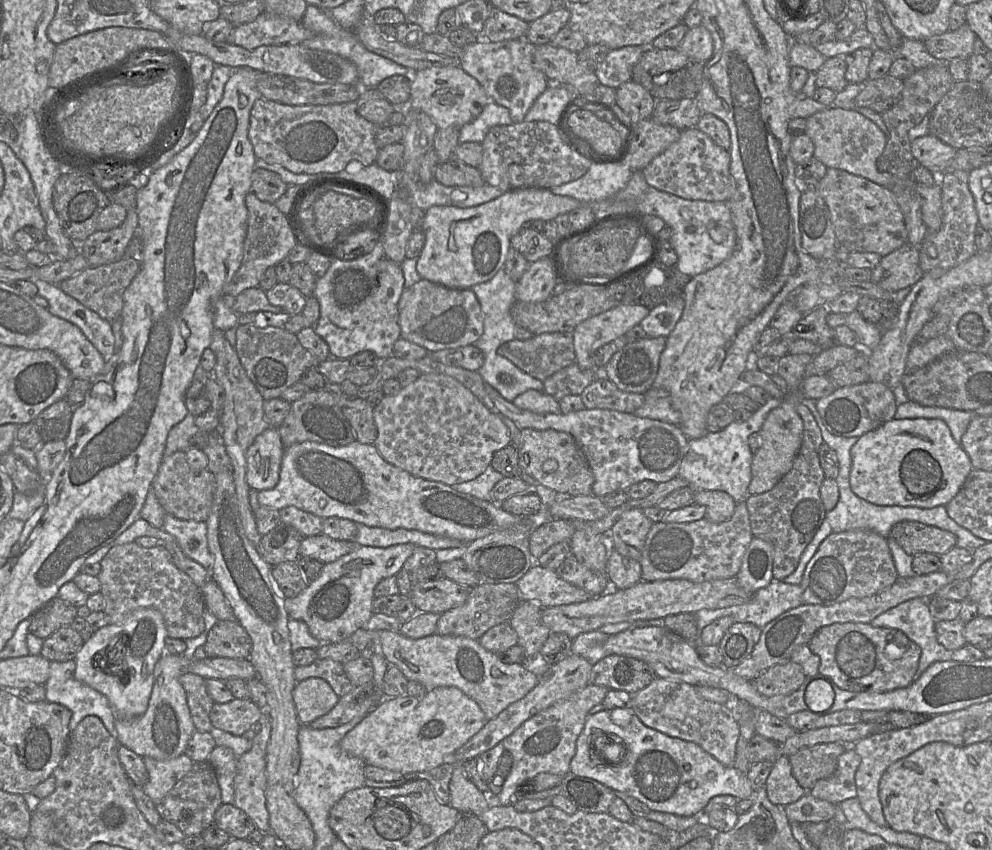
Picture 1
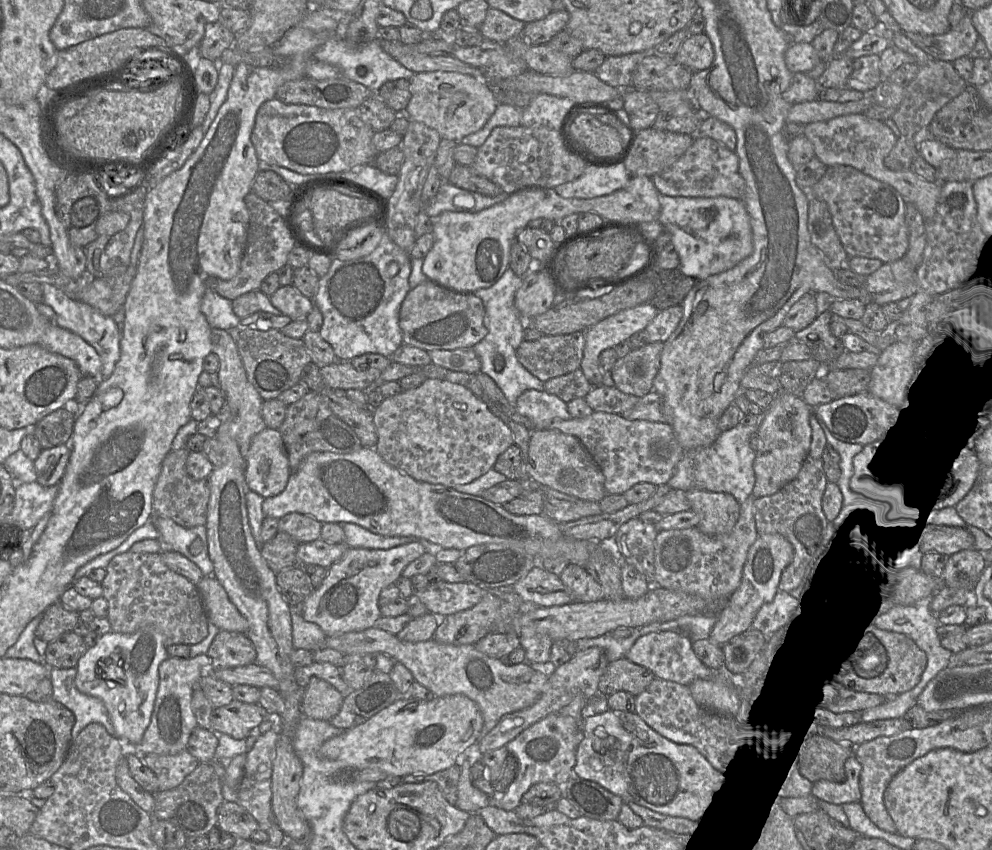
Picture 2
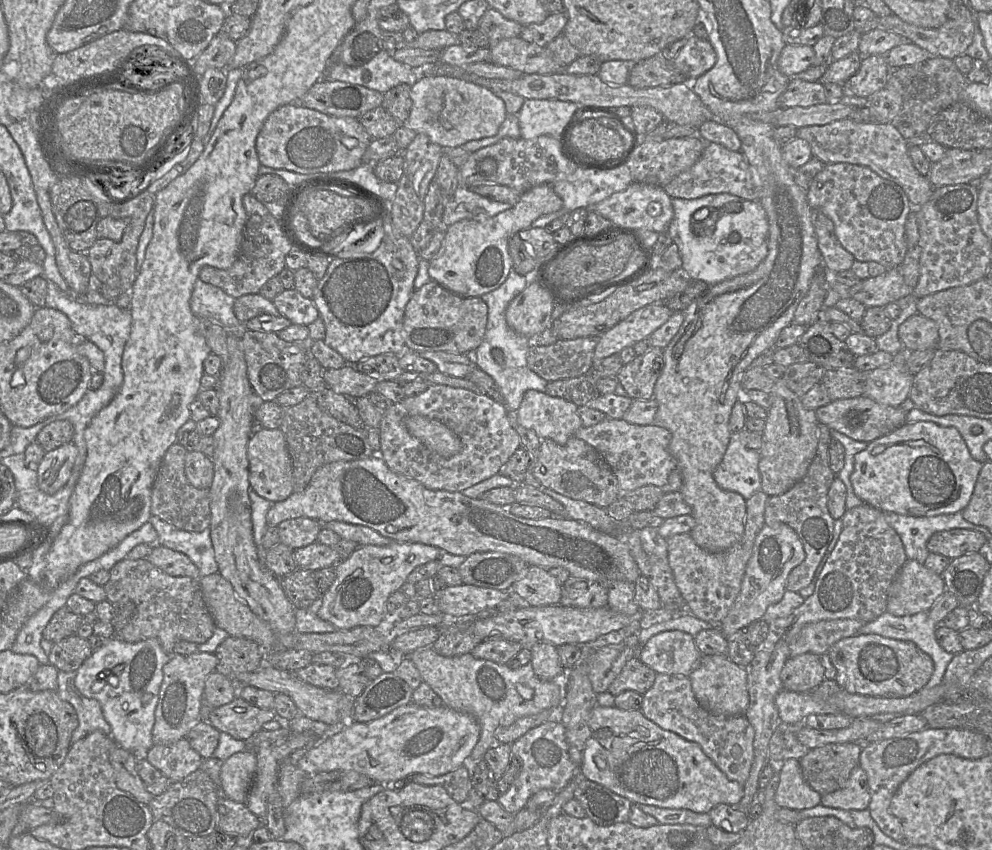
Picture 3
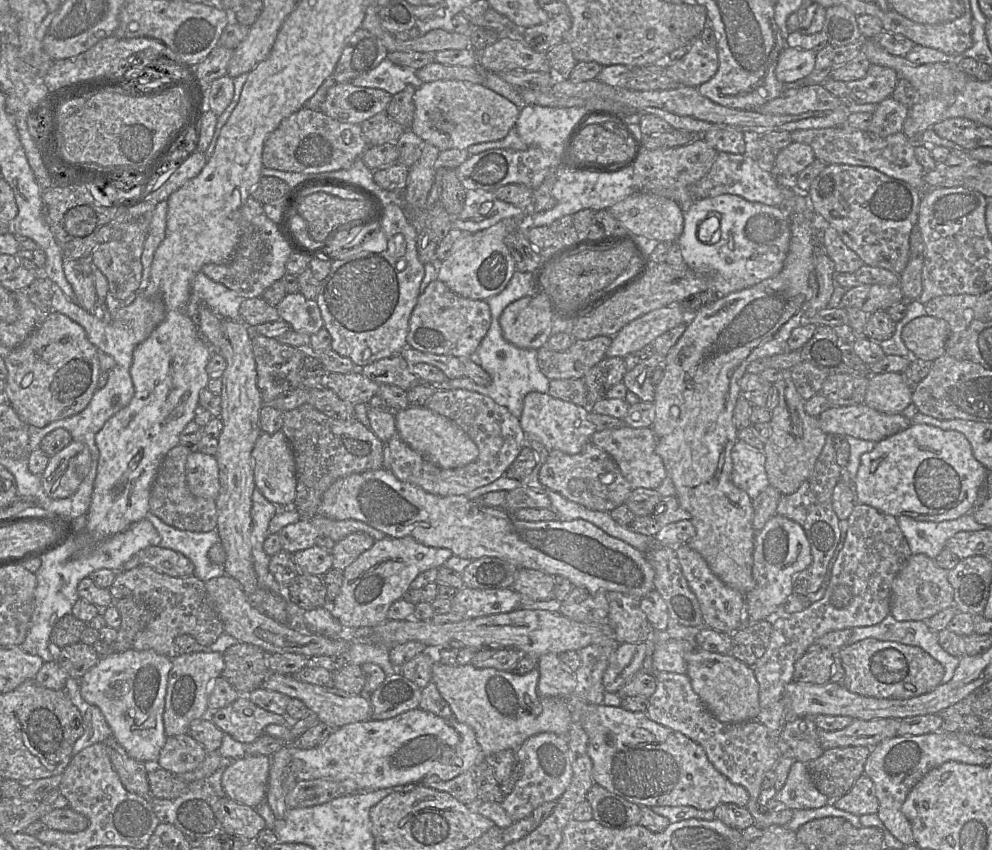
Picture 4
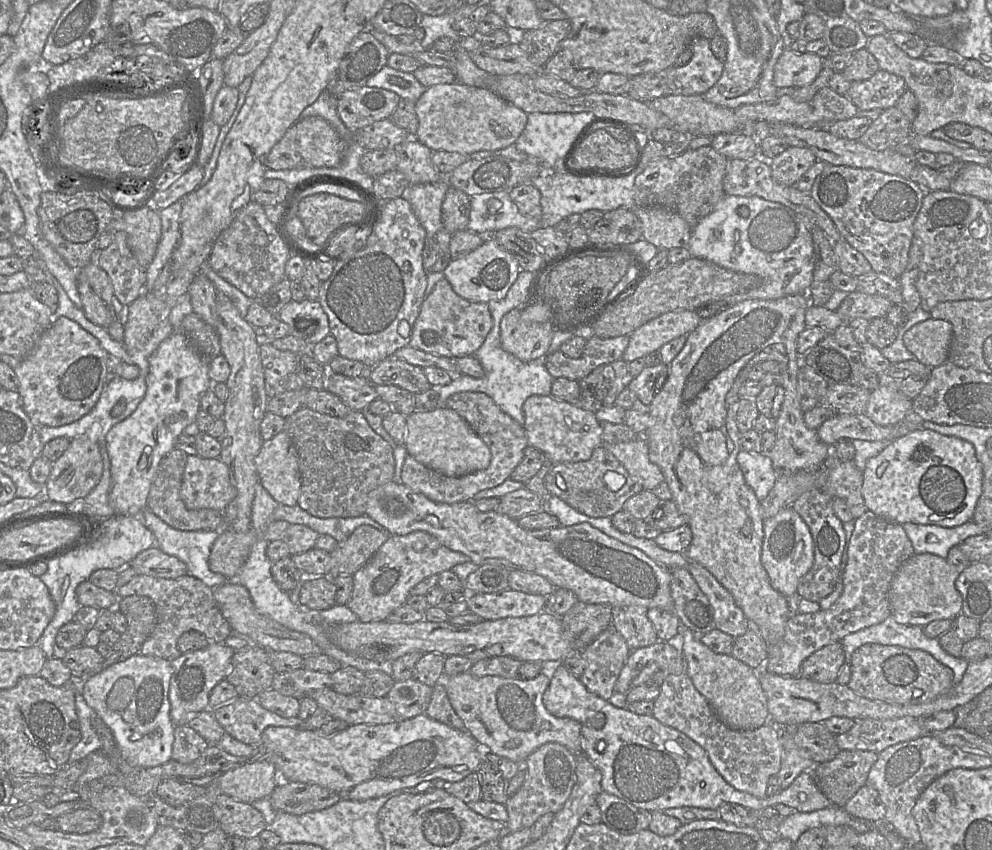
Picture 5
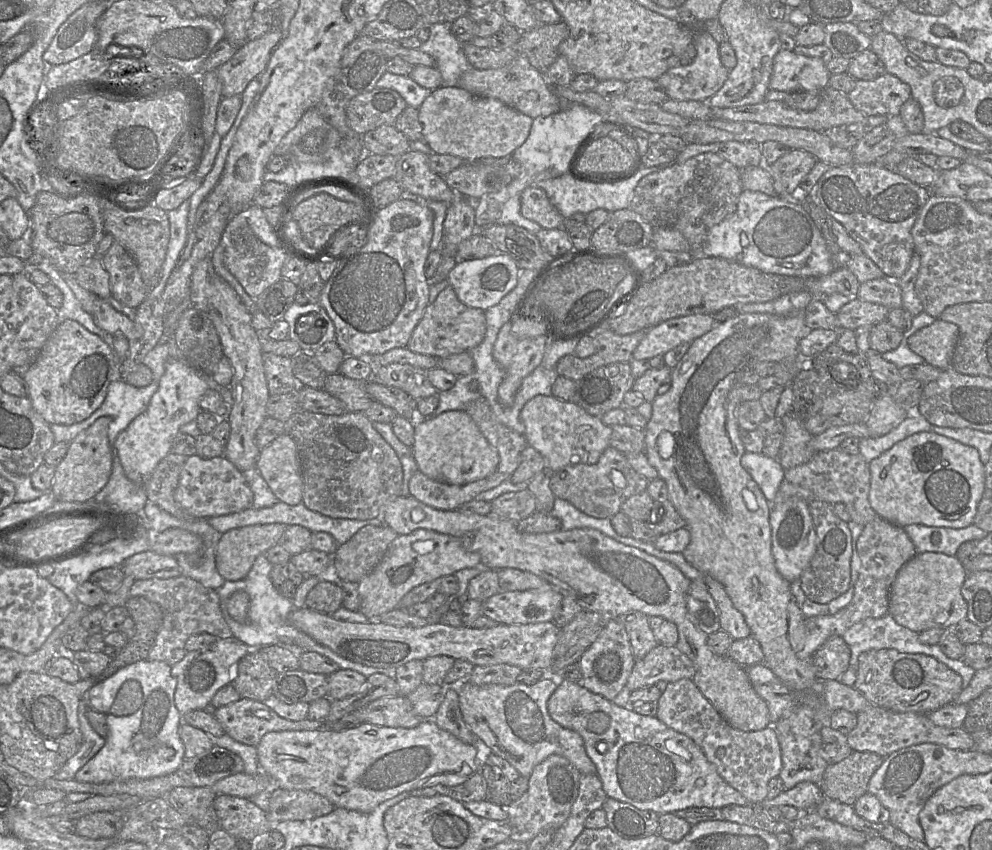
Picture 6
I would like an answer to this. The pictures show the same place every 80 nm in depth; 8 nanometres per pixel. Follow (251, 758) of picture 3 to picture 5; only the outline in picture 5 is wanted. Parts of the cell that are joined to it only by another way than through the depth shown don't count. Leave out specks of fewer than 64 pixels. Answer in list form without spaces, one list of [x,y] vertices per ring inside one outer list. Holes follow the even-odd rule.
[[[261,759],[229,770],[217,781],[223,794],[251,804],[269,797],[279,784],[279,777],[274,764],[268,759]]]

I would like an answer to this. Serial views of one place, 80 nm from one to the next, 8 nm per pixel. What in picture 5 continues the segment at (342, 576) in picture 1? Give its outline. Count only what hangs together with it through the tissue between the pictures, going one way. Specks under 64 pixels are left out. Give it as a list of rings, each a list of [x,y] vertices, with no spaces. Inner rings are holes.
[[[424,531],[389,535],[375,555],[352,576],[353,592],[346,606],[358,616],[358,621],[386,620],[394,609],[405,603],[410,590],[423,579],[466,562],[471,562],[468,556],[450,550]]]

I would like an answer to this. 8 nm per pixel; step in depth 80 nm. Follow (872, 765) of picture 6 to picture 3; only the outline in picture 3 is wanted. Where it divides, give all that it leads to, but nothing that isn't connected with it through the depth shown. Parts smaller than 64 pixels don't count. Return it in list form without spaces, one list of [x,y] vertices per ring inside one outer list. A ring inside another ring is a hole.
[[[835,743],[810,749],[799,759],[807,784],[821,796],[843,788],[852,769],[859,765],[862,745]]]

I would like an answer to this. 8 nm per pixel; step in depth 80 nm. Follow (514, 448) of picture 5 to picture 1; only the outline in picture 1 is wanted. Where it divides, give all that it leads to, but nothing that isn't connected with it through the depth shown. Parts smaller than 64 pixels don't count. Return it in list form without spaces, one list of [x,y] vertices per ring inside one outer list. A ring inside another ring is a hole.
[[[421,374],[395,395],[384,398],[373,409],[377,438],[373,445],[388,463],[413,476],[452,486],[481,475],[493,455],[511,443],[507,426],[458,380],[444,374]]]

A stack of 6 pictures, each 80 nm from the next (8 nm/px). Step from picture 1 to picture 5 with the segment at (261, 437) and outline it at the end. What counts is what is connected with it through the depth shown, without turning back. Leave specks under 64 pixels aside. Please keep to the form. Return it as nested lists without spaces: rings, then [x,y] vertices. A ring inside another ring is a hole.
[[[286,432],[263,441],[255,466],[258,482],[279,504],[297,504],[301,491],[298,456]]]

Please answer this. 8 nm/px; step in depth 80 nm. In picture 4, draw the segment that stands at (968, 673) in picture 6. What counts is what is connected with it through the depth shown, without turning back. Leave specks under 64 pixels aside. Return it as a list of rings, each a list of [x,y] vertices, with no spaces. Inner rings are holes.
[[[888,614],[876,625],[852,628],[846,645],[865,638],[894,641],[922,648],[944,667],[942,683],[948,682],[953,677],[959,664],[960,658],[950,655],[940,646],[937,633],[929,629],[926,621],[898,621]]]

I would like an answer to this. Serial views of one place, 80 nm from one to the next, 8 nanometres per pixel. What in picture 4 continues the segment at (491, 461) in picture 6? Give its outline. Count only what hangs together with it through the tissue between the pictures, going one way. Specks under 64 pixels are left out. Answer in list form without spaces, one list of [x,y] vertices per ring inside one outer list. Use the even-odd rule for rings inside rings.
[[[411,406],[393,411],[397,434],[413,450],[433,464],[454,469],[473,462],[478,456],[478,447],[471,438],[451,419],[440,415],[425,406]]]

